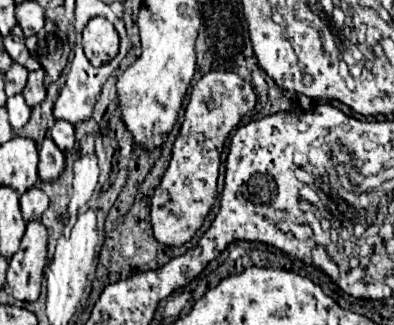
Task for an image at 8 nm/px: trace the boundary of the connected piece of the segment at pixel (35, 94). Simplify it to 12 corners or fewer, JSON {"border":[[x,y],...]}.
{"border":[[44,70],[30,72],[22,96],[30,108],[46,98]]}

